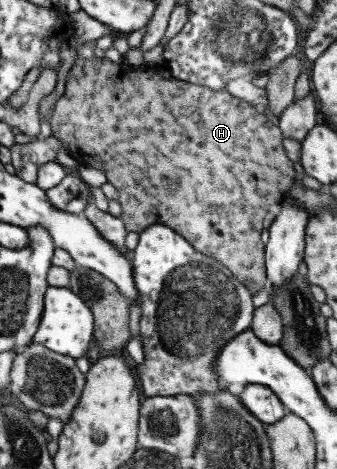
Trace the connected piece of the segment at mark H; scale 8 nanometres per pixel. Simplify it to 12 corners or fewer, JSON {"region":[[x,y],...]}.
{"region":[[78,58],[49,116],[119,218],[255,294],[294,183],[278,125],[202,85]]}

